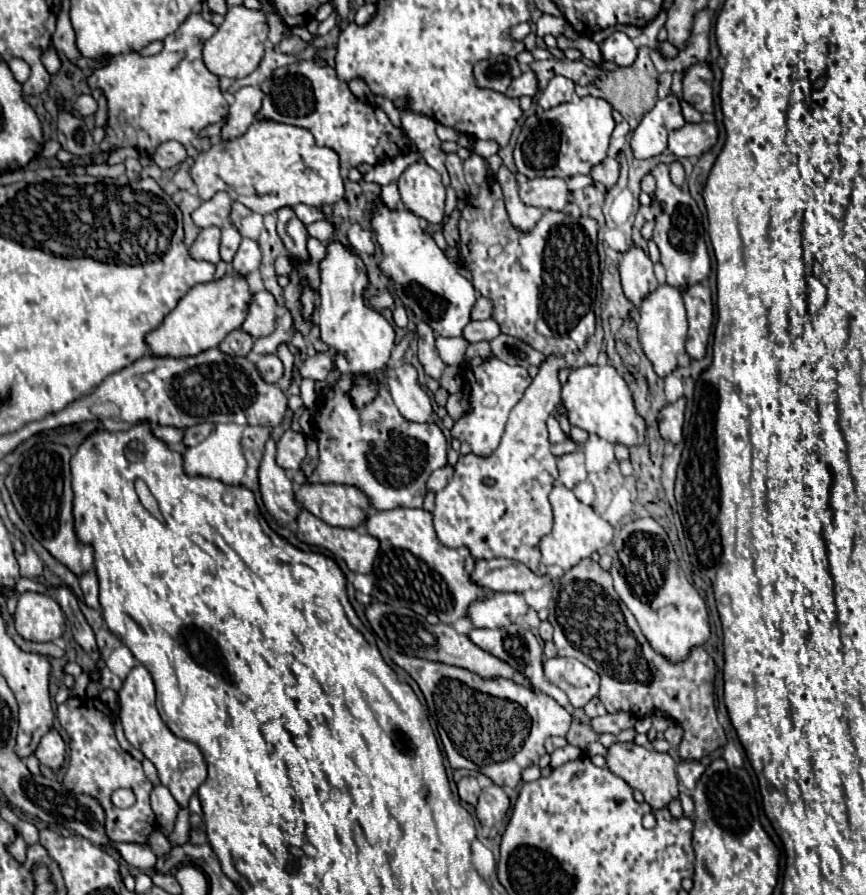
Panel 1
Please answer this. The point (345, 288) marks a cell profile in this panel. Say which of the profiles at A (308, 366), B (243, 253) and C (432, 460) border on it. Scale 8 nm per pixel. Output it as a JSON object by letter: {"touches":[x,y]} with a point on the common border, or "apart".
{"A":{"touches":[334,358]},"B":"apart","C":{"touches":[352,387]}}

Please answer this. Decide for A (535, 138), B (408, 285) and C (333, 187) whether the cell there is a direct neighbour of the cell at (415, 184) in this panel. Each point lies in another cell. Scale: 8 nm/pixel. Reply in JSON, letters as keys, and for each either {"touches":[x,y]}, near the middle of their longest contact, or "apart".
{"A":"apart","B":{"touches":[410,210]},"C":"apart"}

